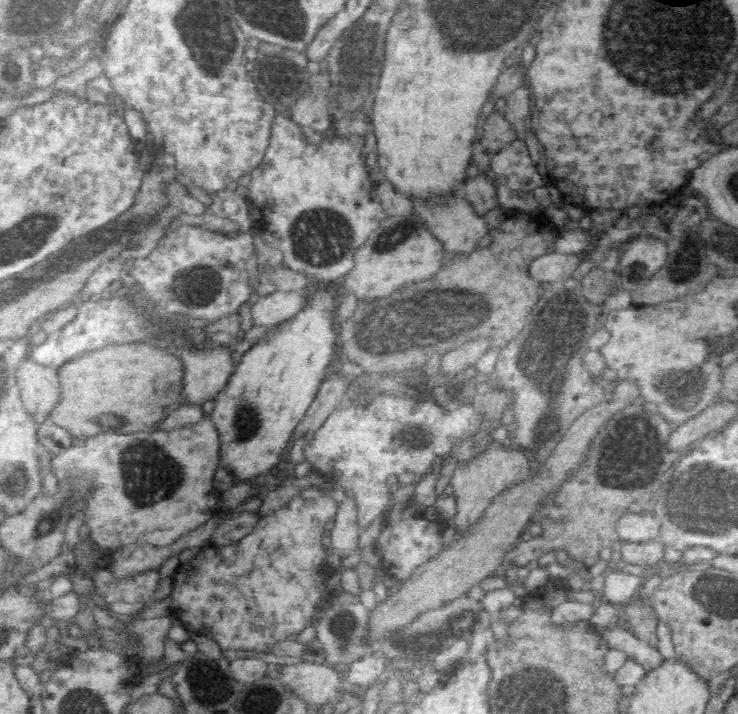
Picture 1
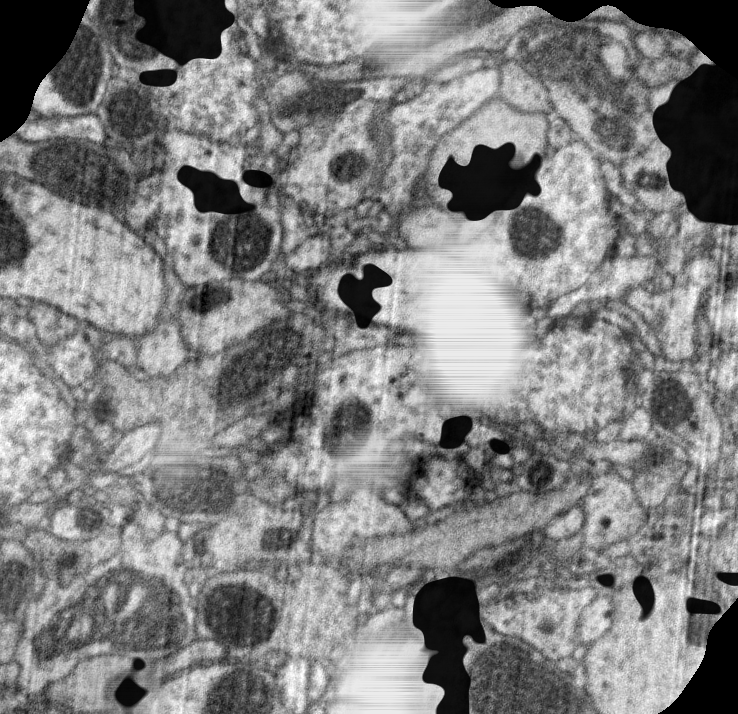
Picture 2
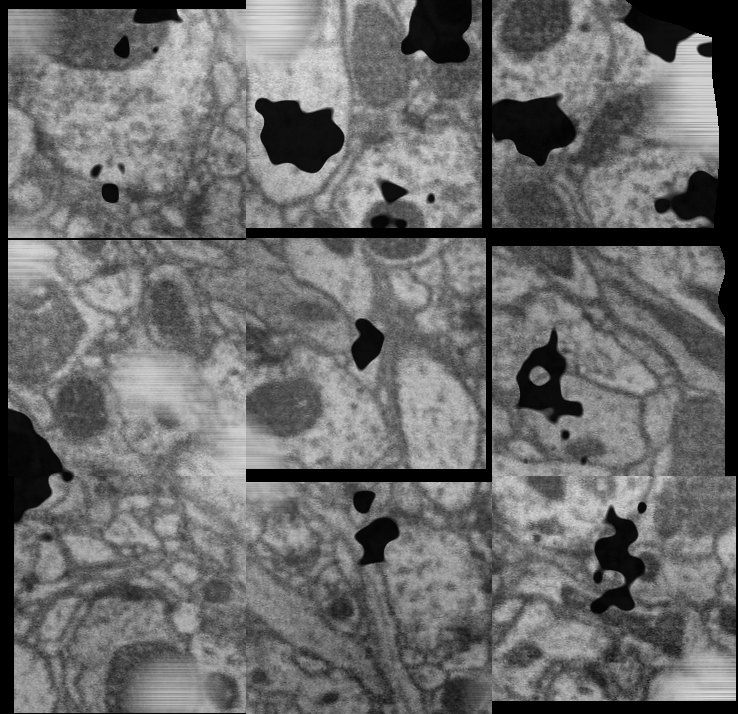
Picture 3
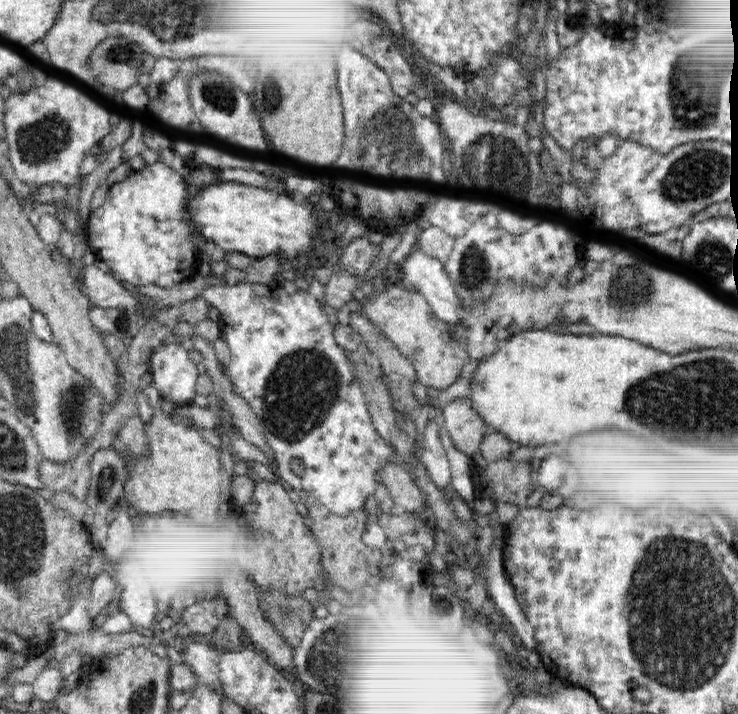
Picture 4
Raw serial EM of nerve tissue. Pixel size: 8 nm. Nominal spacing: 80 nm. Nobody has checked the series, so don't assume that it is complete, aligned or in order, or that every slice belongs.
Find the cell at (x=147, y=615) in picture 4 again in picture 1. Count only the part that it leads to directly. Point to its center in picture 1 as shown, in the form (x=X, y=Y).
(x=618, y=588)

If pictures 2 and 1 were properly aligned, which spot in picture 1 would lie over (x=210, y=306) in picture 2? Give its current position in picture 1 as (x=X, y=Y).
(x=392, y=249)

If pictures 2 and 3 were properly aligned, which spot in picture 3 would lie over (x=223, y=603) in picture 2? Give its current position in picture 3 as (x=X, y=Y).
(x=83, y=396)

